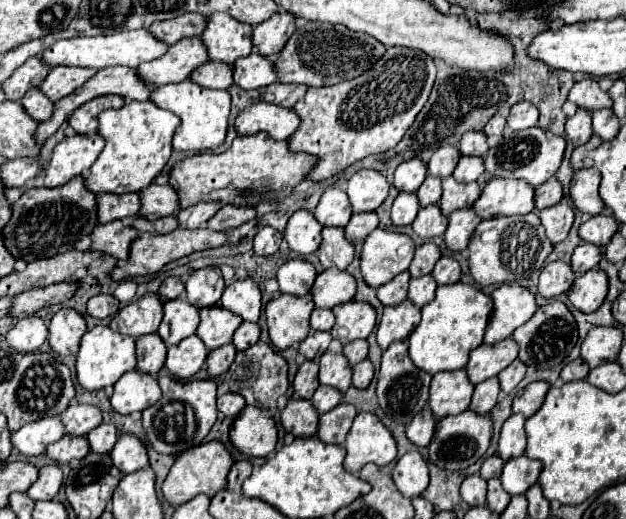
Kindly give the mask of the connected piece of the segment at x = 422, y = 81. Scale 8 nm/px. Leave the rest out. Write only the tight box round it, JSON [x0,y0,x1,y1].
[290,47,436,181]

